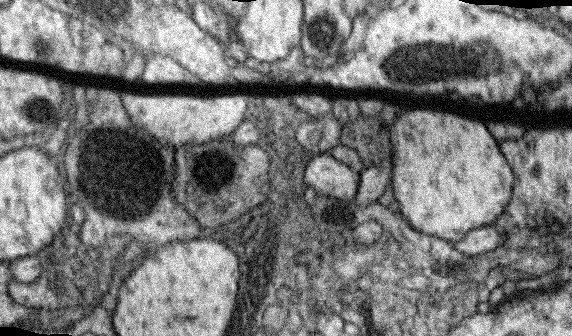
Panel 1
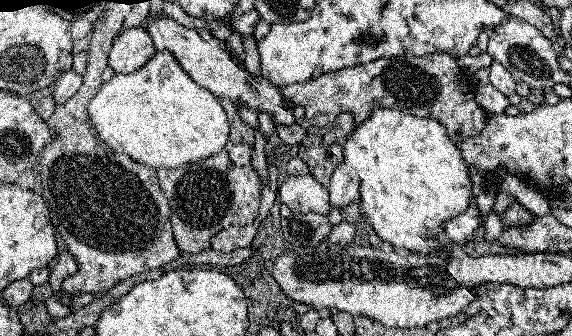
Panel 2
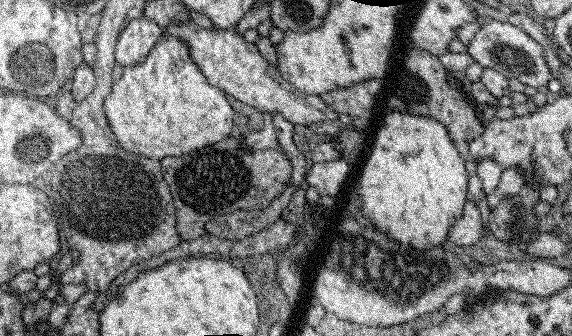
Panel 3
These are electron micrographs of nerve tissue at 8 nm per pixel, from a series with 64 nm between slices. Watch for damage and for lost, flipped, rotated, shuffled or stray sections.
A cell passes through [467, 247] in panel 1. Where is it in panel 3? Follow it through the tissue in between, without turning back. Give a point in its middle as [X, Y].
[466, 232]

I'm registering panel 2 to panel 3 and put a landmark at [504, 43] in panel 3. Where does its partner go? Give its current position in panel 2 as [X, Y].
[511, 41]

